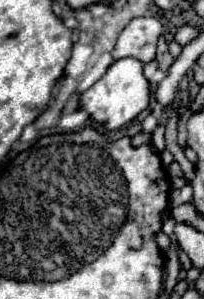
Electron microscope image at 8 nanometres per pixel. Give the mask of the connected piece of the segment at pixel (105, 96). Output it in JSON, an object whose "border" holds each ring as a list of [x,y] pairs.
{"border":[[[130,57],[114,61],[110,69],[88,91],[80,95],[80,109],[84,109],[90,115],[90,119],[112,131],[130,123],[150,103],[150,89],[146,77],[142,75],[142,67],[144,65],[138,63],[138,59]]]}

